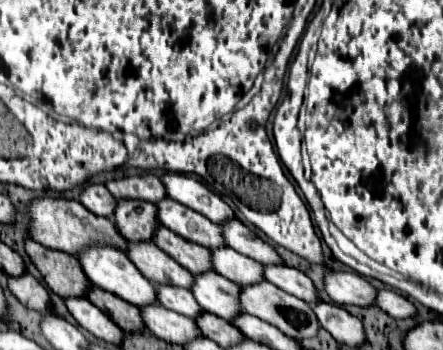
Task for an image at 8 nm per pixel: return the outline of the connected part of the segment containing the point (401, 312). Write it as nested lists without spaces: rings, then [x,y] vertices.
[[[378,290],[376,292],[376,306],[388,312],[392,318],[408,318],[416,314],[416,308],[410,300],[396,294],[394,290]]]

